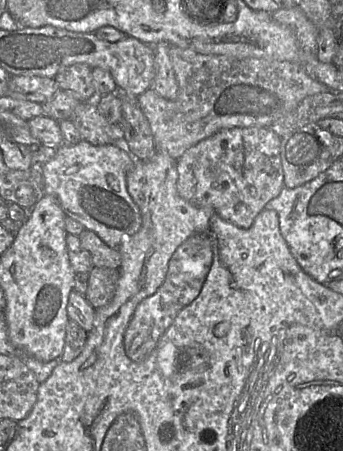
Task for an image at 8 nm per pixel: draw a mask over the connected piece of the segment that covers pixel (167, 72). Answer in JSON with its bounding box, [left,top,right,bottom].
[150,42,178,100]

